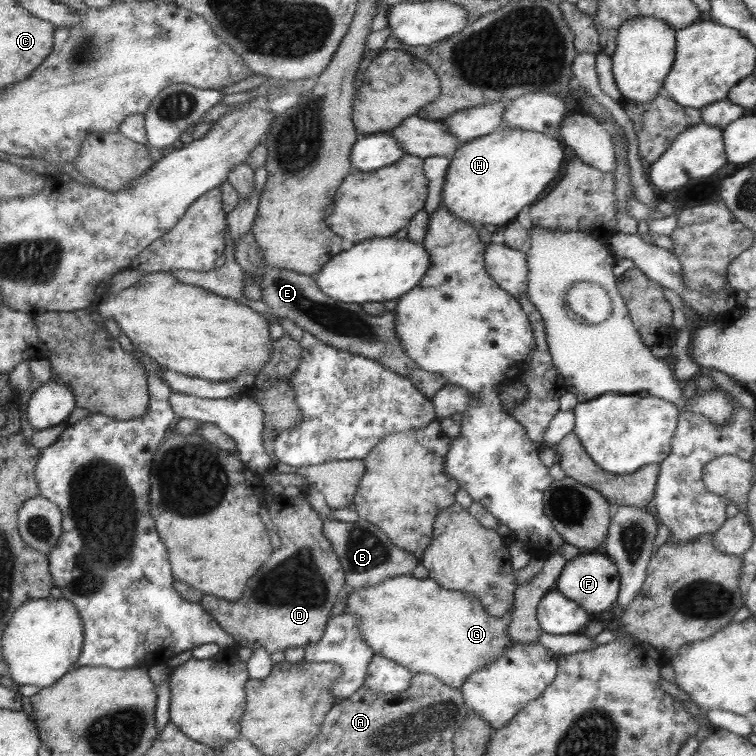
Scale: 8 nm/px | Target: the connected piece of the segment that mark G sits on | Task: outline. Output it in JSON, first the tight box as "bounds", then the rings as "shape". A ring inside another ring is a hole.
{"bounds":[344,576,513,689],"shape":[[[412,576],[385,579],[371,587],[351,591],[344,611],[357,616],[357,630],[374,650],[375,655],[383,655],[399,663],[413,675],[417,673],[435,675],[441,683],[454,689],[459,689],[470,674],[506,654],[513,642],[507,630],[511,623],[512,610],[501,618],[493,618],[487,614],[475,595],[445,590],[433,580],[417,580]]]}

